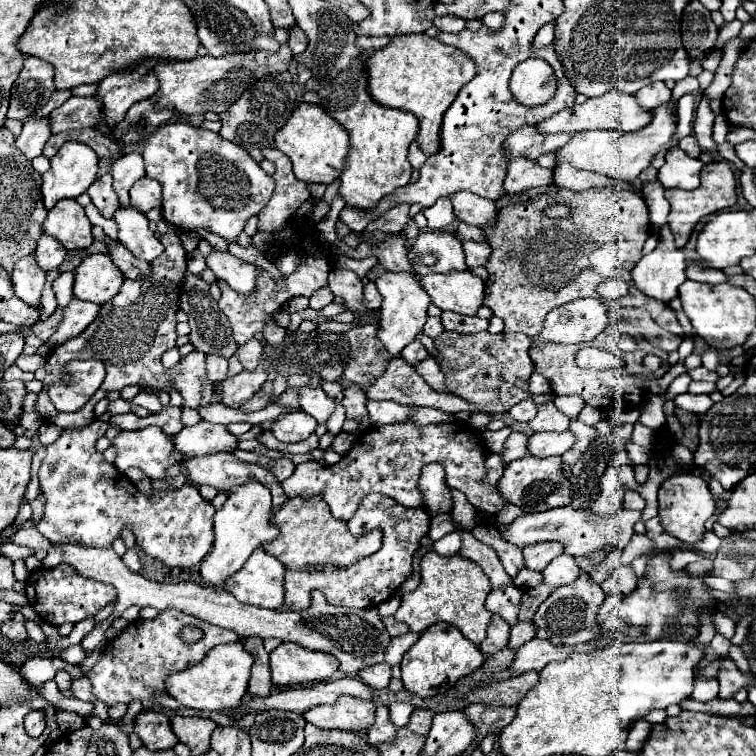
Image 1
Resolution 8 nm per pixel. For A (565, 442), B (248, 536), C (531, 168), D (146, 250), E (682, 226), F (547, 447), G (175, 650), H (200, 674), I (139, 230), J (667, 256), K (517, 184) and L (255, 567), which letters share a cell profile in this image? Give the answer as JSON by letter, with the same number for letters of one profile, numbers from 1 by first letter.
{"A":1,"B":2,"C":3,"D":4,"E":5,"F":1,"G":6,"H":7,"I":4,"J":8,"K":3,"L":9}

